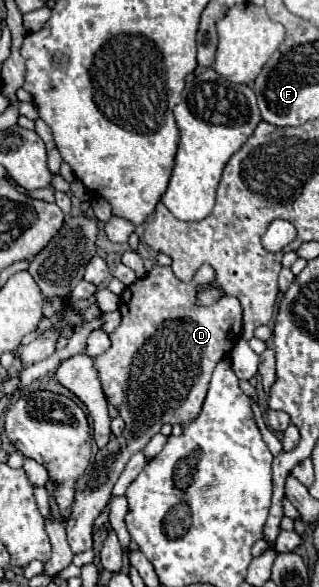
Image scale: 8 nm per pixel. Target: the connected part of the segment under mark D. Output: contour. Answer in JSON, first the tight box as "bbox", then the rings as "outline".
{"bbox":[64,264,242,554],"outline":[[[203,264],[190,282],[180,282],[172,268],[154,266],[146,278],[122,292],[122,324],[110,334],[112,346],[96,358],[96,368],[104,394],[126,422],[126,430],[98,450],[94,464],[76,482],[70,516],[64,520],[68,544],[74,554],[92,548],[92,524],[108,504],[112,486],[130,456],[144,450],[150,438],[160,432],[162,424],[170,422],[184,426],[200,414],[216,364],[240,340],[242,304],[236,298],[222,296],[210,306],[200,306],[196,302],[197,287],[214,278],[214,269],[208,264]]]}

